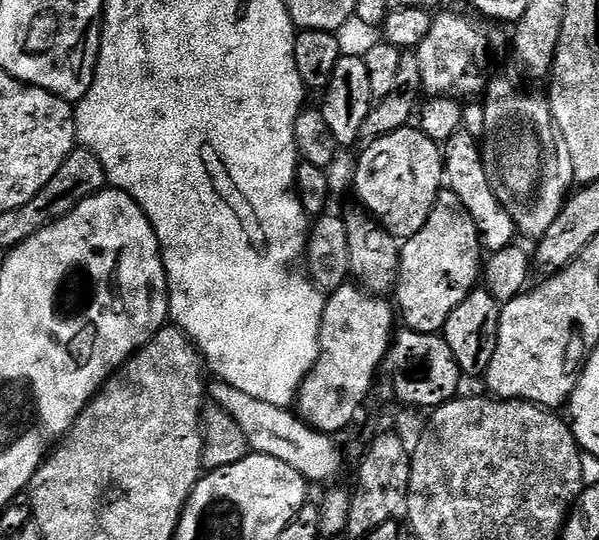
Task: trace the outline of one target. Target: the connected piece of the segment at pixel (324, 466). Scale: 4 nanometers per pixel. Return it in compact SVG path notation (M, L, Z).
M221 381L209 384L208 399L213 406L224 409L224 413L228 413L236 425L240 425L251 452L276 457L284 461L284 465L292 465L292 469L296 469L311 484L329 484L334 481L329 479L337 477L338 447L334 444L335 440L326 432L309 427L293 410L268 405L268 401L260 401L260 397L251 397L249 393L236 389L236 385Z

